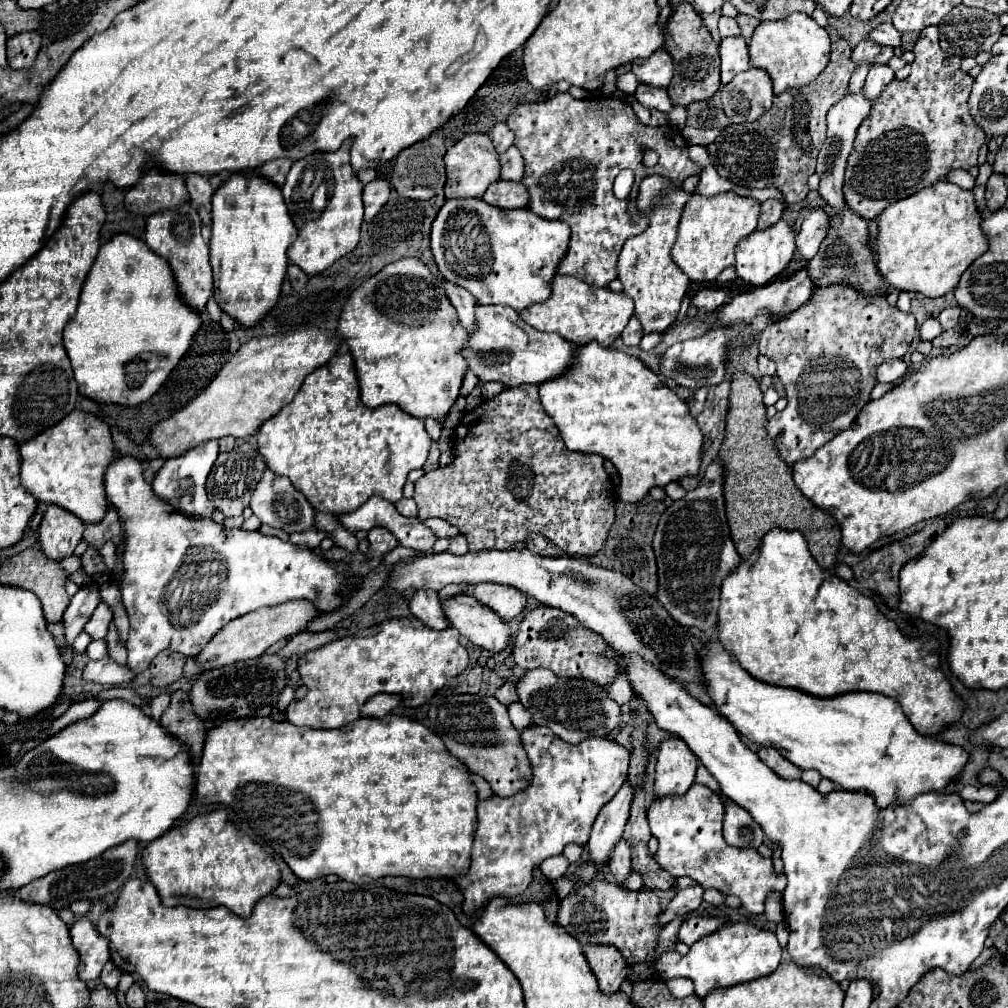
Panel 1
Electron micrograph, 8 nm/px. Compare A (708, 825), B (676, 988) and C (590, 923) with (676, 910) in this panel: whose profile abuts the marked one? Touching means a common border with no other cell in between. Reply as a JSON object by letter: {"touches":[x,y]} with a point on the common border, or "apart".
{"A":{"touches":[693,880]},"B":"apart","C":{"touches":[656,918]}}

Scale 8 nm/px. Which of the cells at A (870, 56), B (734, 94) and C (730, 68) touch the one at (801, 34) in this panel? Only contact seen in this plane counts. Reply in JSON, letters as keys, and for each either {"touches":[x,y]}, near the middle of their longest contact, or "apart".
{"A":"apart","B":{"touches":[768,75]},"C":{"touches":[748,54]}}

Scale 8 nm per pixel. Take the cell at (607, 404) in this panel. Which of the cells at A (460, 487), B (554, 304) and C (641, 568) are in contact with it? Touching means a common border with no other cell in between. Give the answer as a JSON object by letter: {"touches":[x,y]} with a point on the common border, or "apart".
{"A":{"touches":[558,430]},"B":{"touches":[594,341]},"C":{"touches":[632,502]}}

